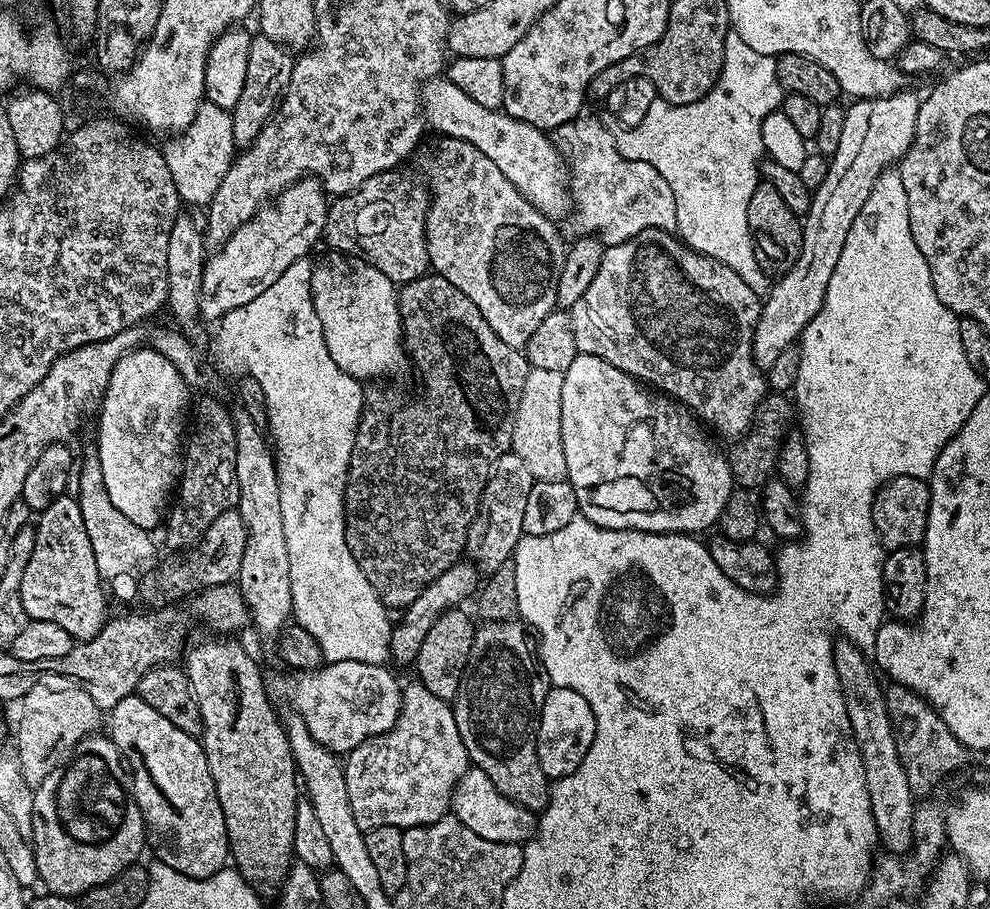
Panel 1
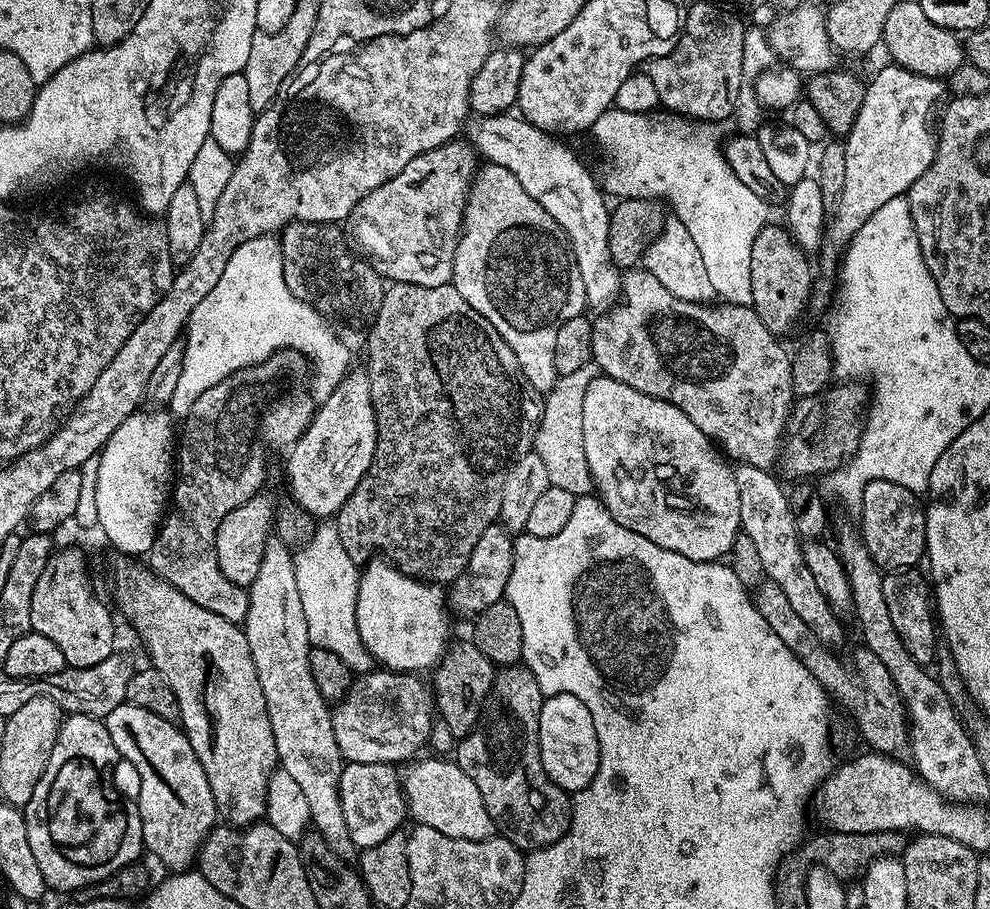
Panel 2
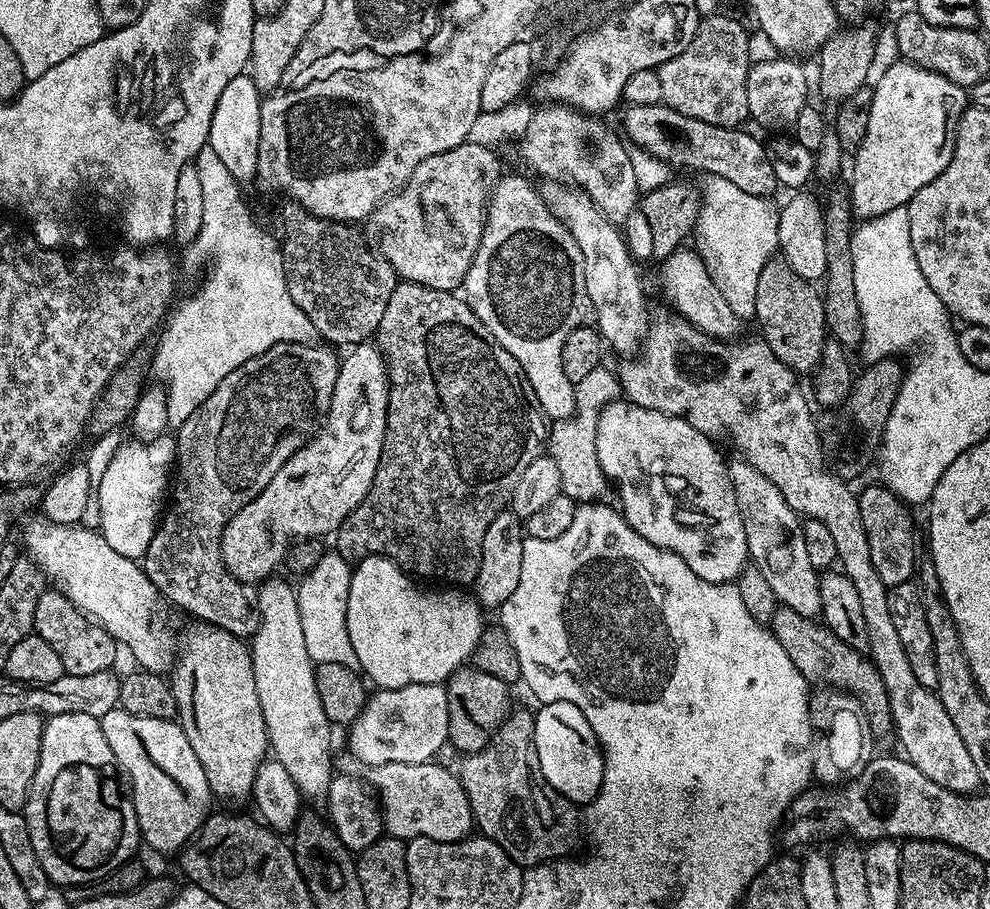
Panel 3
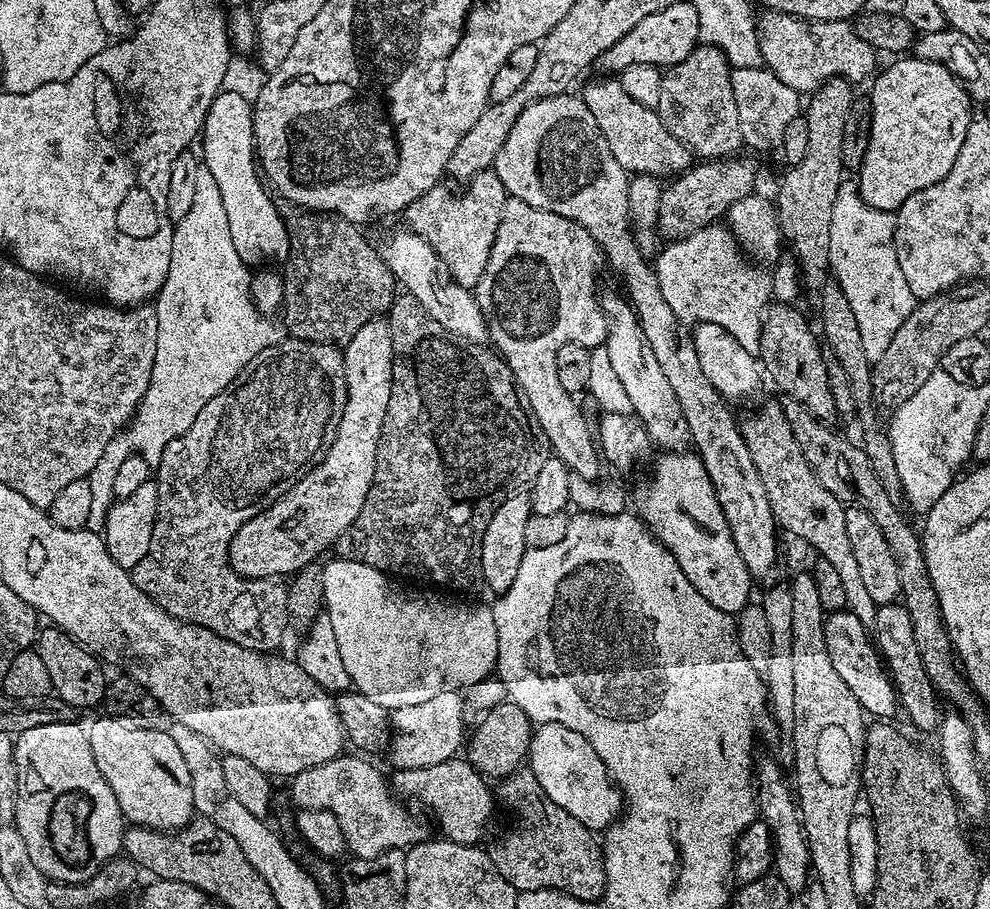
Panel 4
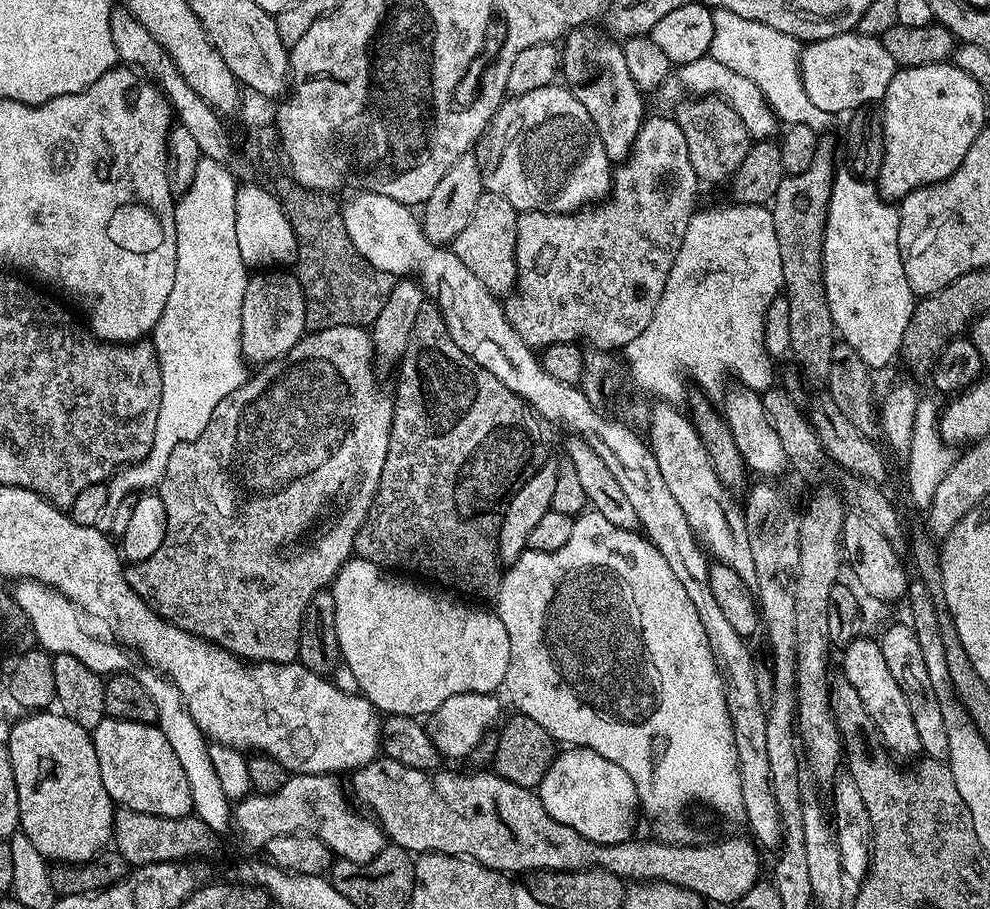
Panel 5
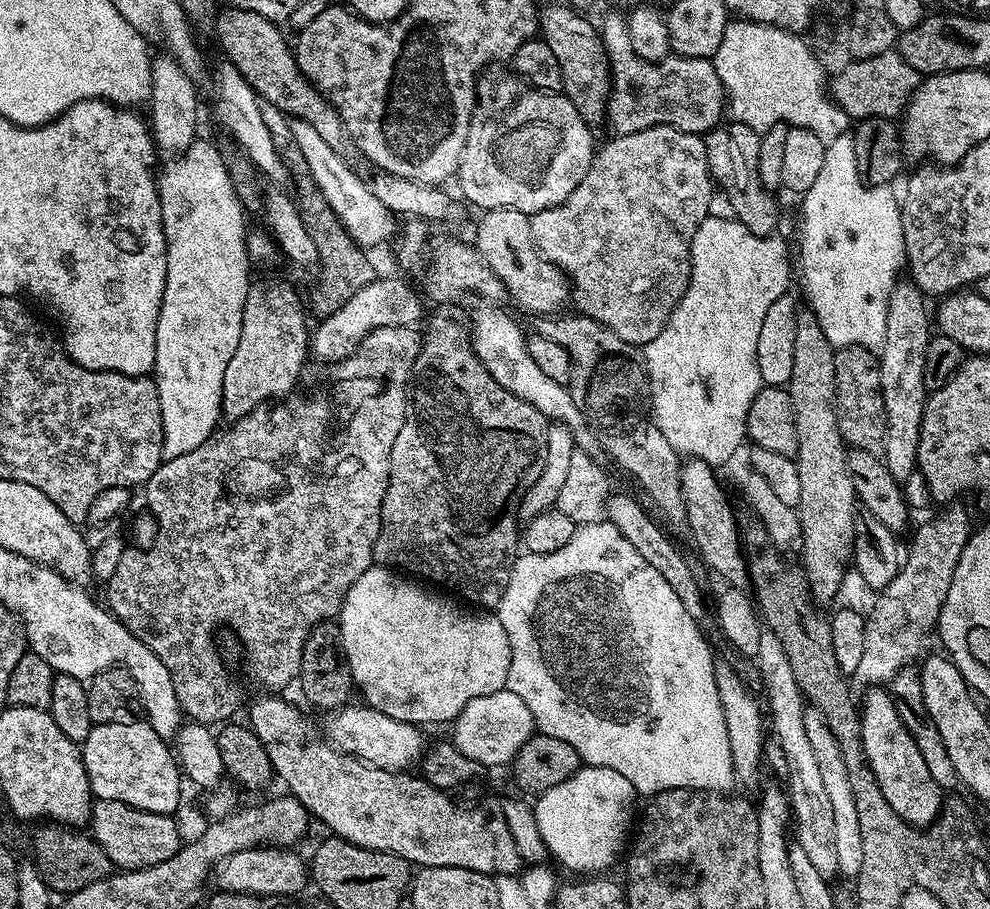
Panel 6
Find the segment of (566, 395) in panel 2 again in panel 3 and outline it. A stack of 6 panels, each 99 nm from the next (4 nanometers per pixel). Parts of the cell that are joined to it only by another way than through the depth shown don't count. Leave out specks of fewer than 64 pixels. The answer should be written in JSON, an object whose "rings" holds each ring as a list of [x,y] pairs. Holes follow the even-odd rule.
{"rings":[[[601,366],[590,370],[590,374],[586,374],[586,378],[582,378],[582,382],[576,384],[576,411],[566,420],[555,421],[546,436],[547,455],[552,457],[554,466],[558,466],[558,475],[562,478],[561,493],[580,504],[594,504],[603,501],[605,499],[604,495],[610,492],[610,481],[598,462],[598,446],[596,445],[596,431],[598,430],[600,411],[603,410],[608,401],[615,400],[618,396],[617,377],[613,373],[611,376],[606,368]]]}

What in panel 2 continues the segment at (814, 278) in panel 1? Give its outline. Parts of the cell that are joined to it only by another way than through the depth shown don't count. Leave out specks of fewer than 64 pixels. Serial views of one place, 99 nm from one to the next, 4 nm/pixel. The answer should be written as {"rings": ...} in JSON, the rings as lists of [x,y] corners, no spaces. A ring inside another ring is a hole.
{"rings":[[[897,66],[884,68],[871,81],[867,81],[864,89],[862,104],[856,117],[852,122],[852,129],[848,132],[843,141],[846,150],[846,178],[842,181],[842,190],[839,198],[834,202],[833,210],[827,217],[823,227],[822,239],[818,247],[818,272],[824,277],[817,279],[810,291],[810,308],[820,312],[824,307],[831,305],[834,300],[834,280],[838,269],[842,263],[842,257],[848,251],[849,242],[866,226],[870,214],[882,206],[882,202],[888,202],[894,196],[904,196],[908,187],[925,172],[932,161],[935,152],[934,132],[928,129],[928,115],[932,112],[932,107],[936,104],[936,99],[940,96],[939,79],[931,76],[922,76],[911,72],[908,69]]]}

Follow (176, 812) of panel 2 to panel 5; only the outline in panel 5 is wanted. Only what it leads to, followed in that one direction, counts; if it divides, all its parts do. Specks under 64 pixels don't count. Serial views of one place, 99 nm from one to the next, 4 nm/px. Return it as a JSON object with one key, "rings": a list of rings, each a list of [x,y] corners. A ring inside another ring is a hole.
{"rings":[[[105,718],[98,727],[91,729],[91,734],[94,750],[98,754],[98,770],[102,770],[102,786],[106,786],[110,798],[119,807],[166,818],[178,818],[192,812],[190,786],[186,782],[186,774],[182,774],[182,766],[174,755],[174,750],[170,750],[166,734],[162,734],[162,730],[156,724]]]}

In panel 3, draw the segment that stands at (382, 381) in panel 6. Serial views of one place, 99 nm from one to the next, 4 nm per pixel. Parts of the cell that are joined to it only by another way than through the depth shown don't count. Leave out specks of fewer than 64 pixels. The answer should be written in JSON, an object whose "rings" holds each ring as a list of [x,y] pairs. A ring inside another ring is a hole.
{"rings":[[[315,343],[307,344],[275,344],[270,346],[270,350],[266,350],[262,354],[258,354],[254,358],[250,358],[250,362],[246,362],[242,366],[235,368],[230,374],[226,374],[226,378],[222,378],[222,382],[214,391],[206,398],[206,402],[202,402],[202,406],[198,406],[198,410],[194,414],[190,414],[190,418],[186,418],[184,424],[179,425],[174,432],[174,479],[170,484],[170,503],[167,505],[166,511],[163,513],[162,519],[159,521],[154,538],[150,542],[150,546],[146,550],[146,554],[142,557],[142,567],[144,573],[150,578],[152,585],[157,588],[160,595],[173,609],[181,608],[184,612],[189,612],[197,621],[210,624],[214,627],[220,627],[224,631],[228,631],[234,636],[241,638],[251,638],[256,634],[256,628],[260,625],[260,613],[256,607],[256,601],[253,593],[240,580],[236,580],[226,570],[224,559],[222,558],[222,550],[220,543],[222,542],[222,534],[224,527],[230,522],[230,518],[234,514],[238,514],[238,510],[242,510],[242,506],[246,506],[268,485],[270,478],[274,478],[277,465],[264,464],[264,459],[271,454],[276,448],[276,443],[280,440],[280,435],[287,428],[292,428],[295,424],[300,424],[303,420],[312,420],[316,415],[321,415],[322,409],[331,400],[334,394],[334,382],[338,382],[338,370],[340,369],[340,360],[335,357],[327,347],[315,348]],[[272,404],[281,404],[284,407],[284,413],[281,416],[275,416],[272,413]]]}

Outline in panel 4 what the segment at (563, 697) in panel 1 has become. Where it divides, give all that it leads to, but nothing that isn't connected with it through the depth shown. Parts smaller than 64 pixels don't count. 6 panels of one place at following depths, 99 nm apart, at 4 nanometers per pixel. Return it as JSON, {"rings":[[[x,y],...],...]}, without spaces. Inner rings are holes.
{"rings":[[[546,722],[533,731],[527,763],[538,778],[545,796],[571,813],[586,827],[608,830],[622,812],[622,792],[608,774],[602,758],[578,730],[562,722]]]}

